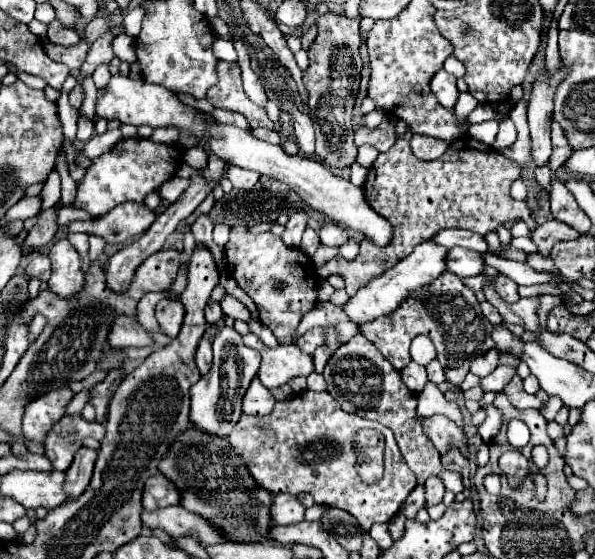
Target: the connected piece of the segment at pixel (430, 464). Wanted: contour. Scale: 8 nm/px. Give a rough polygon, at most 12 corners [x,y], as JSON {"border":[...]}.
{"border":[[355,334],[329,358],[327,392],[343,410],[391,428],[419,486],[439,452],[415,416],[417,394]]}

